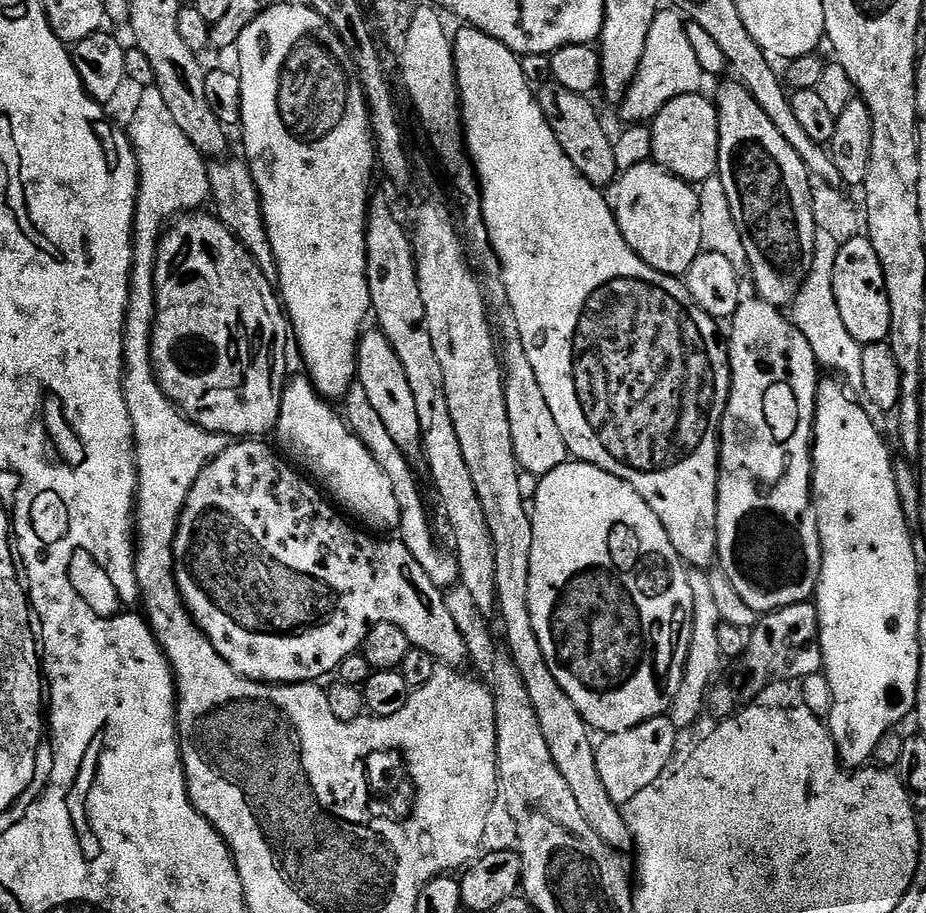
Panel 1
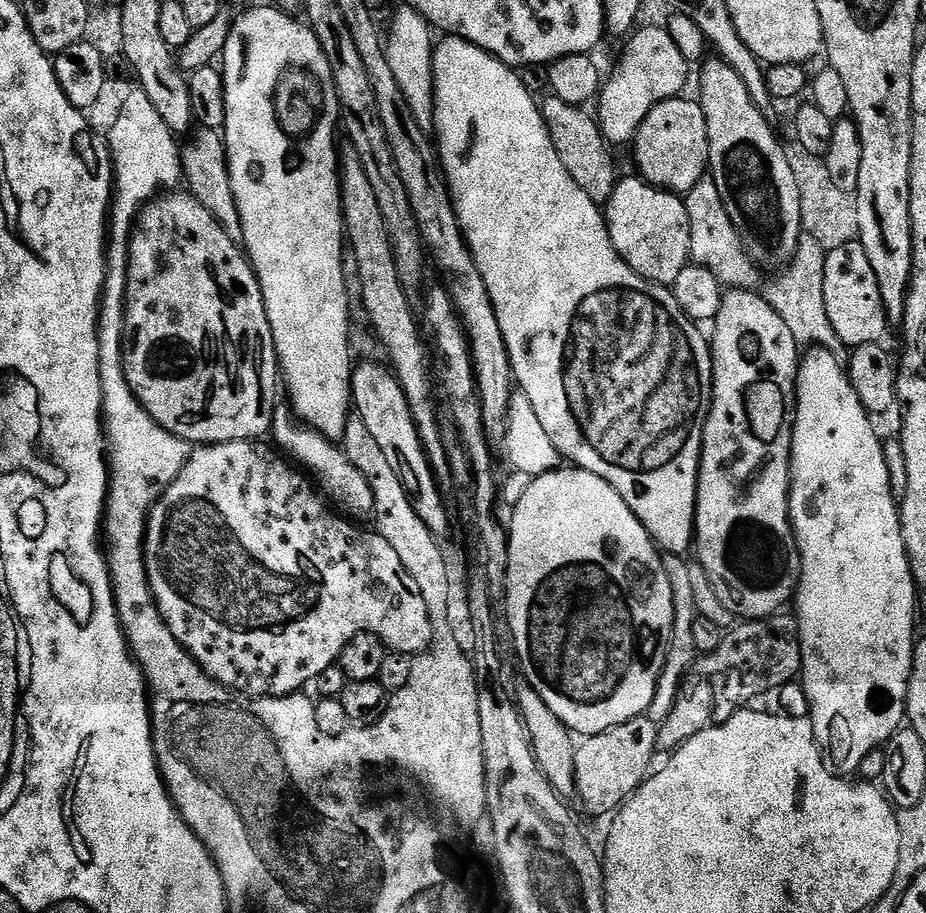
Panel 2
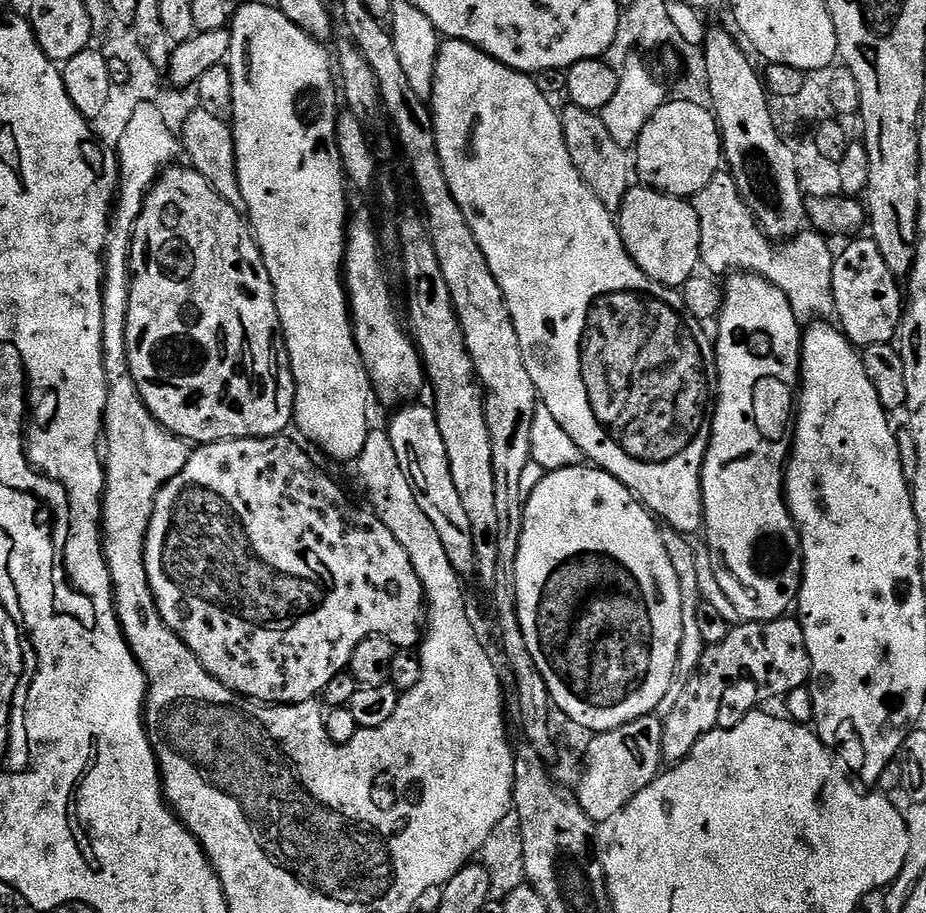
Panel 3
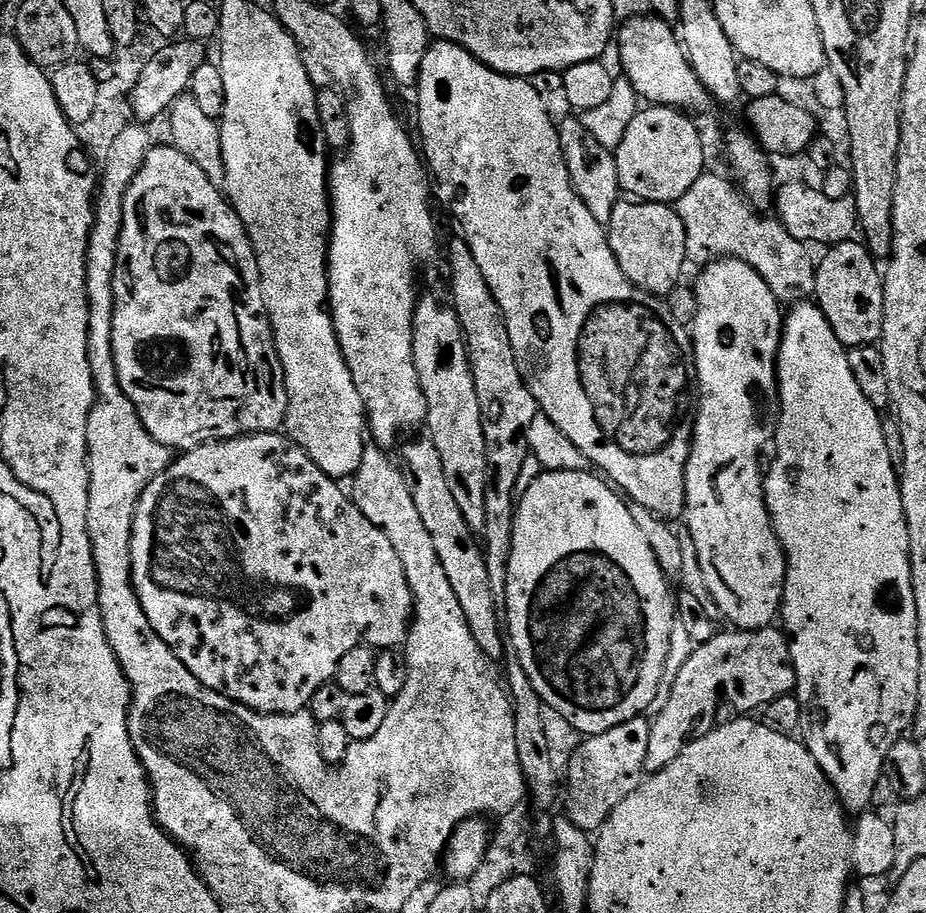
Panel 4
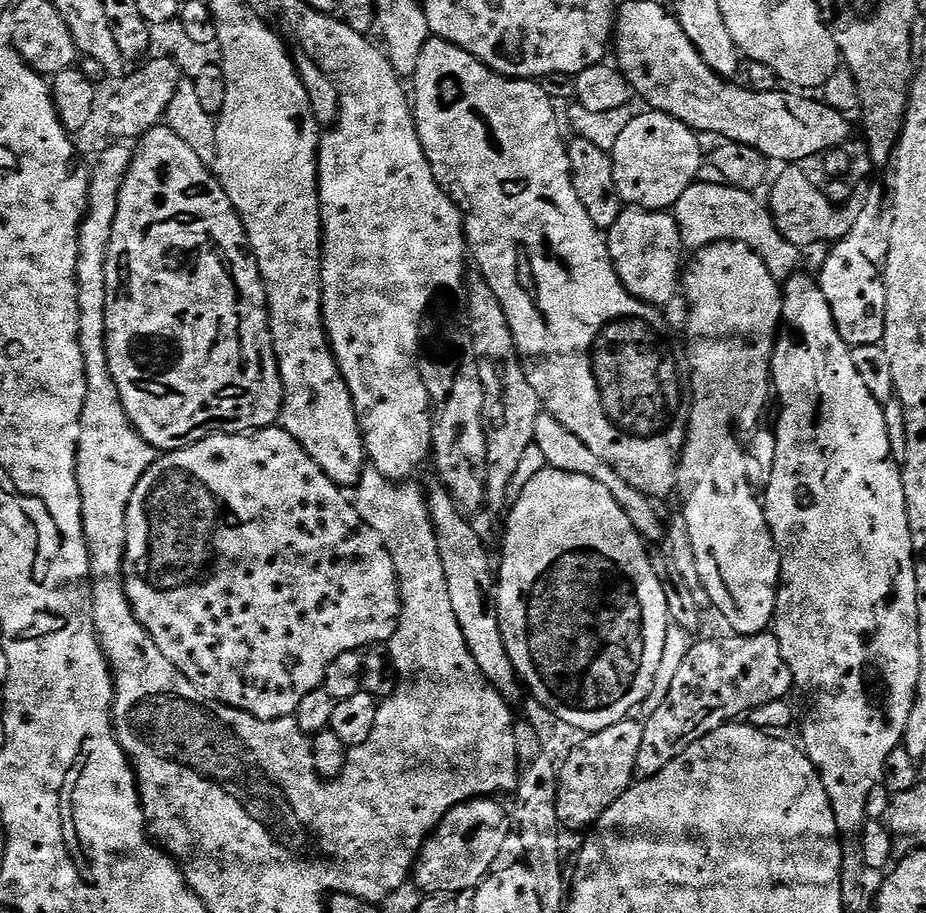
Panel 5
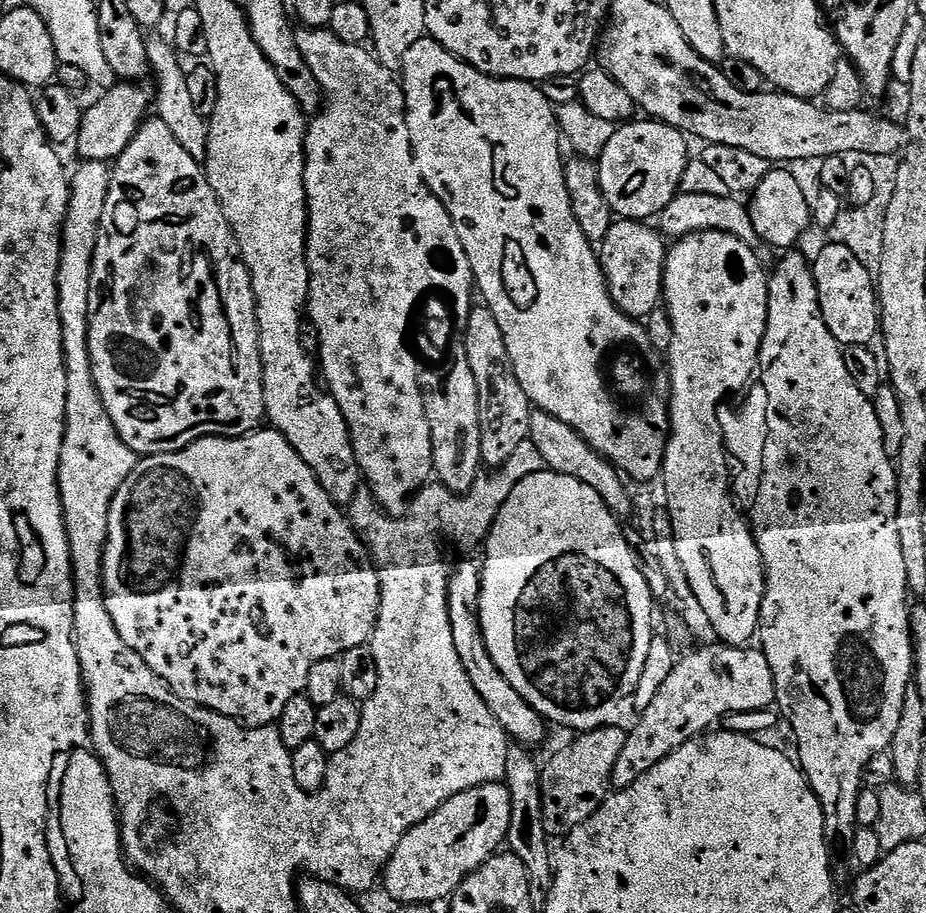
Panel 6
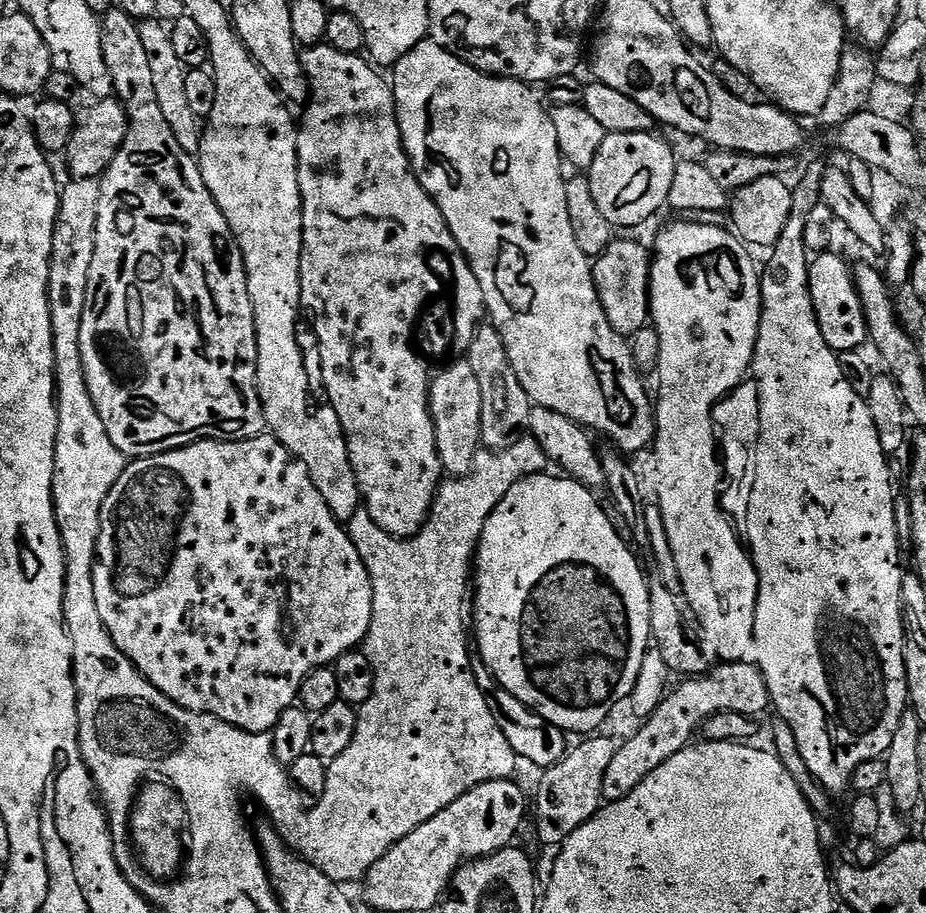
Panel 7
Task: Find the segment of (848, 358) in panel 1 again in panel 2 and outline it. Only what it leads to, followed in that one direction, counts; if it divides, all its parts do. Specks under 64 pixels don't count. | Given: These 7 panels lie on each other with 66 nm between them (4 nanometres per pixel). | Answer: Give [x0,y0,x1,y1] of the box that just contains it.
[768,236,846,356]

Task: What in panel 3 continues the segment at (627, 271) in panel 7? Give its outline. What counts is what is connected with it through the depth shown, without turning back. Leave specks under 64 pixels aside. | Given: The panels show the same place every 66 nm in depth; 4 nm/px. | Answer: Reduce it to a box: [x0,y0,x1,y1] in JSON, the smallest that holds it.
[618,186,700,290]

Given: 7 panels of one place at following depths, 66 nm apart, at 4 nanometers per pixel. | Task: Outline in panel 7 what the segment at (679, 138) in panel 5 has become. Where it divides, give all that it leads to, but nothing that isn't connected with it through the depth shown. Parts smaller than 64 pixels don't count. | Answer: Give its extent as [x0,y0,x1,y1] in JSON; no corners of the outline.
[586,132,678,229]

